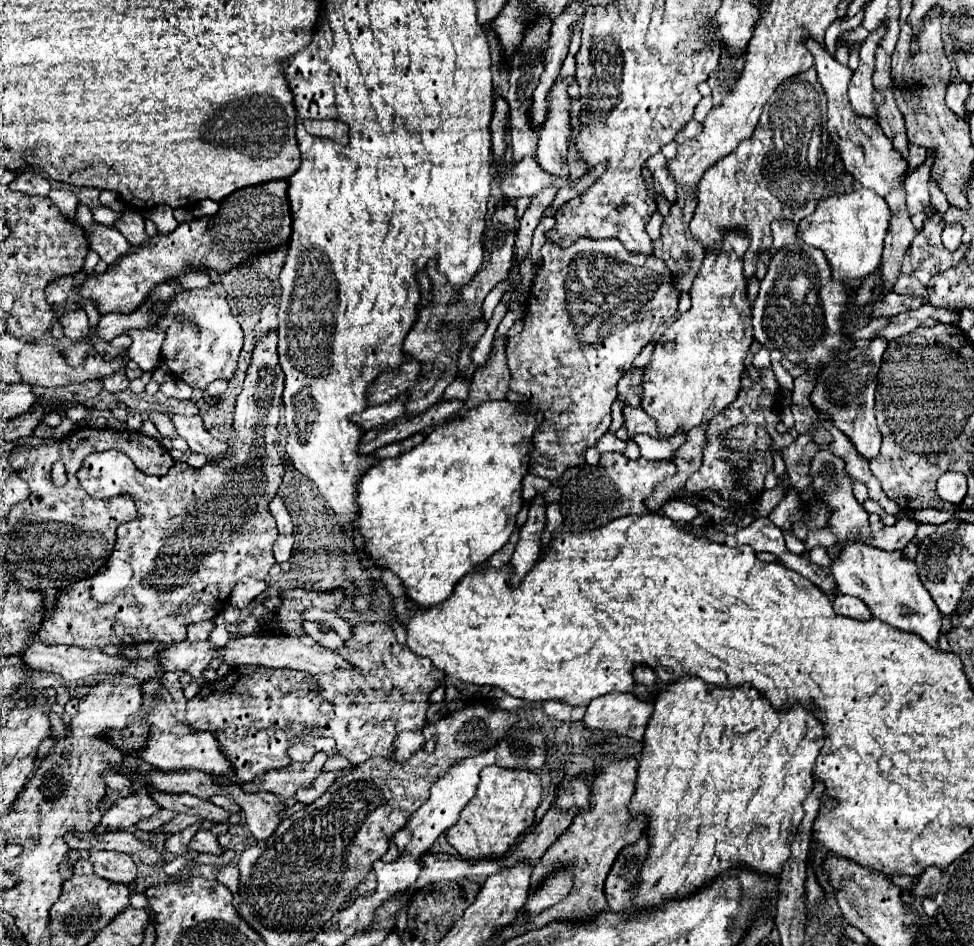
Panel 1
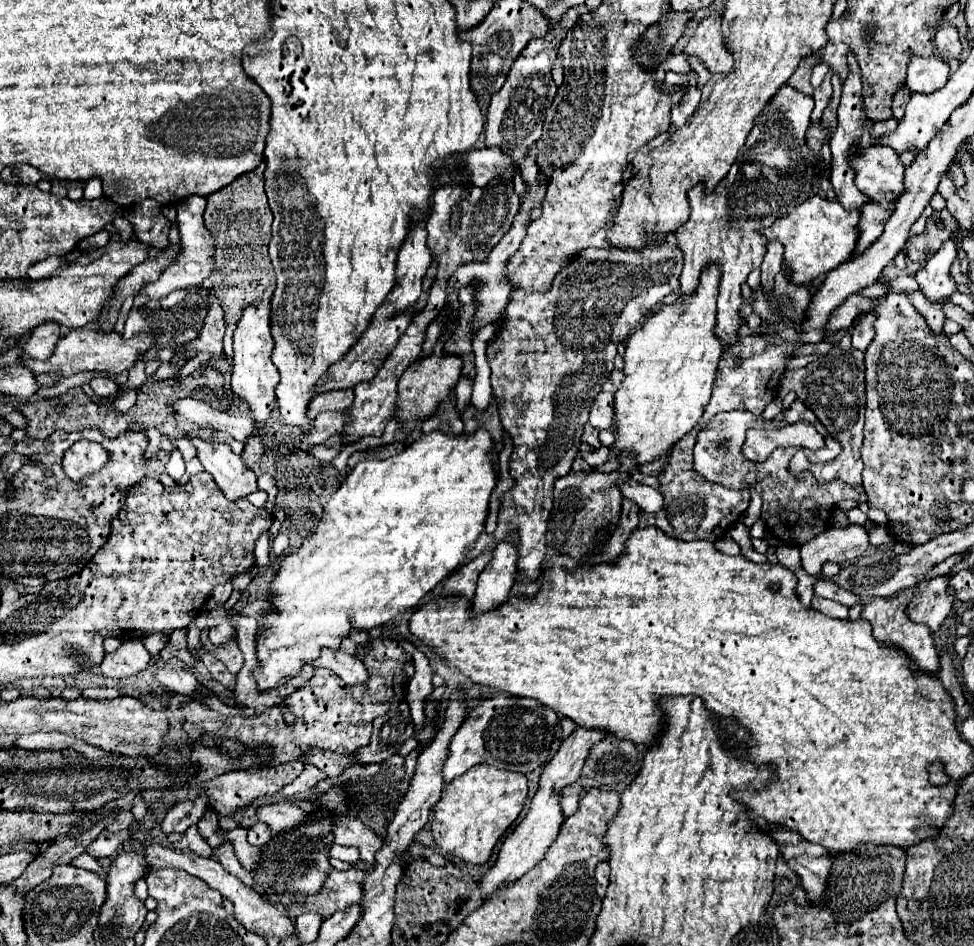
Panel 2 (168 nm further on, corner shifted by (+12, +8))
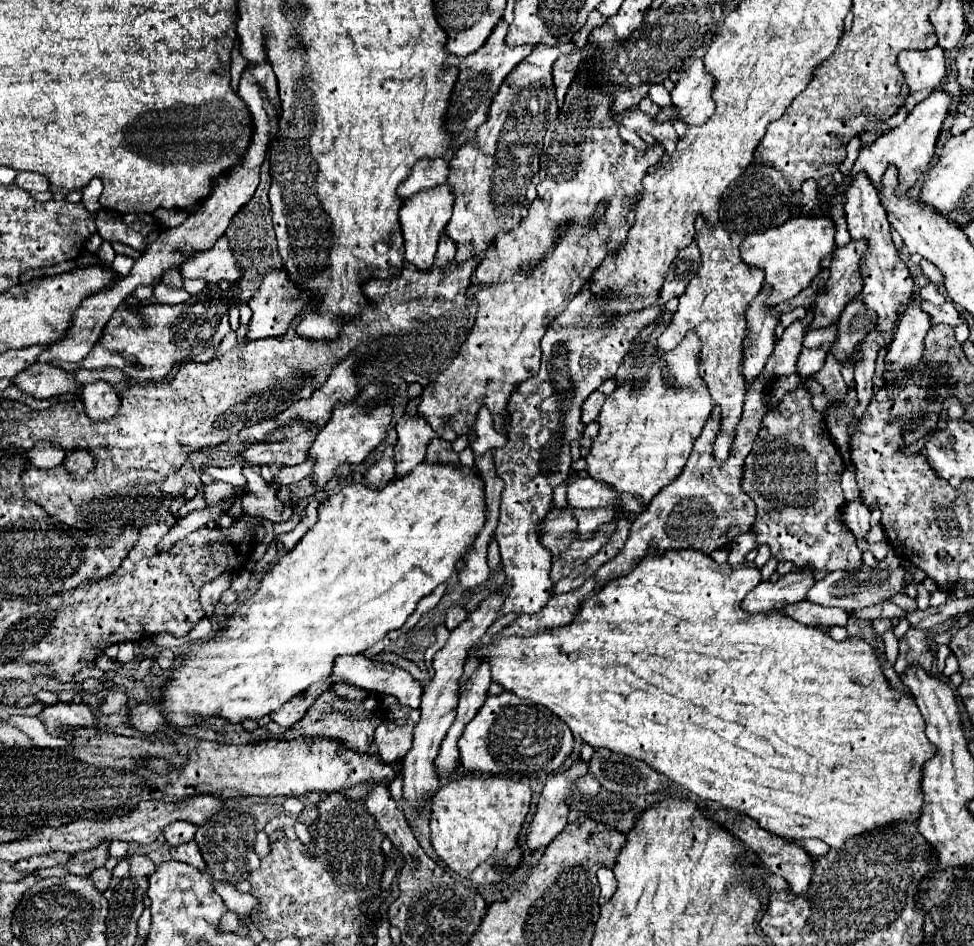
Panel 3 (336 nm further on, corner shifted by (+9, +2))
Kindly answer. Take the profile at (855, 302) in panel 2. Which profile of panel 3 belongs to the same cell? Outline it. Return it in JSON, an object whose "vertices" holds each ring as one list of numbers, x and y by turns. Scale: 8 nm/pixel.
{"vertices":[[835,326,805,332,797,360,799,386,791,390,777,408,765,414,743,472,743,490,757,506,757,520,753,526,757,546,767,544,771,556,779,562,789,560,797,568,811,566,819,572,859,570,863,564,863,552,857,548,855,536,841,518,845,506,841,474,845,464,831,444,823,416,813,410,809,394,805,392,805,384,823,366,833,338]]}

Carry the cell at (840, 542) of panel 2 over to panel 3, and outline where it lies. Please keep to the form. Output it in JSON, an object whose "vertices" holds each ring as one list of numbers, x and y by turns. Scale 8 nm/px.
{"vertices":[[797,568,777,582,761,582,755,590,745,596,741,608,749,614,763,614,769,610,781,610,787,604,797,604,803,600,803,594,815,584,811,568]]}

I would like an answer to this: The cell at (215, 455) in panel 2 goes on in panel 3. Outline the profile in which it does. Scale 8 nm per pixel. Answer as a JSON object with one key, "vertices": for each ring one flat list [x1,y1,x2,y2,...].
{"vertices":[[245,466,243,476,247,478,247,484,243,486,245,494,241,496,245,514,269,522,285,522,293,516,293,504,279,500,277,488,269,486,257,472,253,472,253,468]]}

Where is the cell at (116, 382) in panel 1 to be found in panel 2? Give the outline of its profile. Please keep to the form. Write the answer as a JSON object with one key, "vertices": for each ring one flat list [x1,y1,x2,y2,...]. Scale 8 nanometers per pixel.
{"vertices":[[94,378,90,382,90,388,94,390,96,396,110,396,110,394,114,394,118,390,116,384,112,380,108,380,108,378]]}

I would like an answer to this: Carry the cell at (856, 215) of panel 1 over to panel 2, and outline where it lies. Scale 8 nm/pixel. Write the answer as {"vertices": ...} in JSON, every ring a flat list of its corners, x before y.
{"vertices":[[810,196,798,204,794,212,778,218,770,228,760,230,760,234,764,234,768,240,778,240,784,244,784,260,794,270,792,280,798,284,812,284,812,280,816,280,820,274,832,272,854,254,860,236,858,222,860,210,846,210,838,200]]}

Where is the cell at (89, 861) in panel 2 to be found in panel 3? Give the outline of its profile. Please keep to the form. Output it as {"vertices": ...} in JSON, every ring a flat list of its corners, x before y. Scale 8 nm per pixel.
{"vertices":[[97,868,93,874,91,874,91,880,95,882,95,888,99,888,101,892,109,888,109,880,111,880,111,874,105,870,105,868]]}

